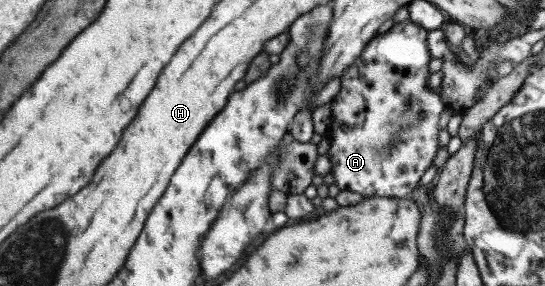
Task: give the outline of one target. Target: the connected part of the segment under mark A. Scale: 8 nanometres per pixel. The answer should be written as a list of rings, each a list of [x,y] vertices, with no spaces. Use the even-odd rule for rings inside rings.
[[[409,20],[393,24],[387,31],[376,35],[367,42],[367,45],[361,50],[358,58],[354,59],[354,64],[346,69],[346,72],[339,78],[339,90],[336,96],[330,100],[331,104],[331,122],[328,130],[324,133],[329,139],[329,149],[325,153],[325,157],[329,160],[329,173],[333,175],[333,183],[340,191],[353,191],[366,196],[379,196],[388,198],[405,198],[408,194],[416,189],[421,175],[431,164],[431,160],[435,157],[437,151],[437,120],[442,110],[442,101],[437,92],[427,86],[427,78],[430,73],[427,71],[427,63],[430,60],[430,53],[426,46],[427,30],[420,28],[416,23]]]

